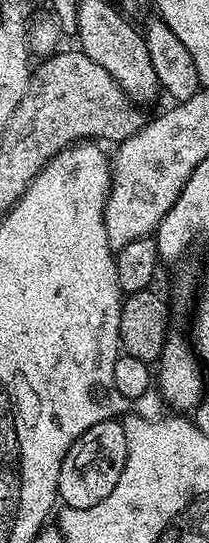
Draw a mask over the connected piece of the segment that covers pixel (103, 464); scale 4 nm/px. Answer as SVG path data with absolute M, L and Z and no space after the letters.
M107 420L92 424L72 443L60 464L59 499L68 506L100 504L100 500L104 500L104 496L116 488L120 472L124 472L125 459L126 441L121 421Z

